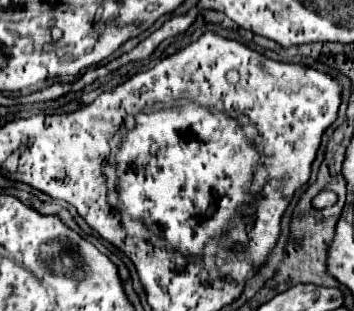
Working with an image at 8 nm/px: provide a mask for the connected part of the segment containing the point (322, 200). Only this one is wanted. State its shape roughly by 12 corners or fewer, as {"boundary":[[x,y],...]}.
{"boundary":[[320,191],[312,199],[314,209],[330,207],[336,203],[334,191]]}

